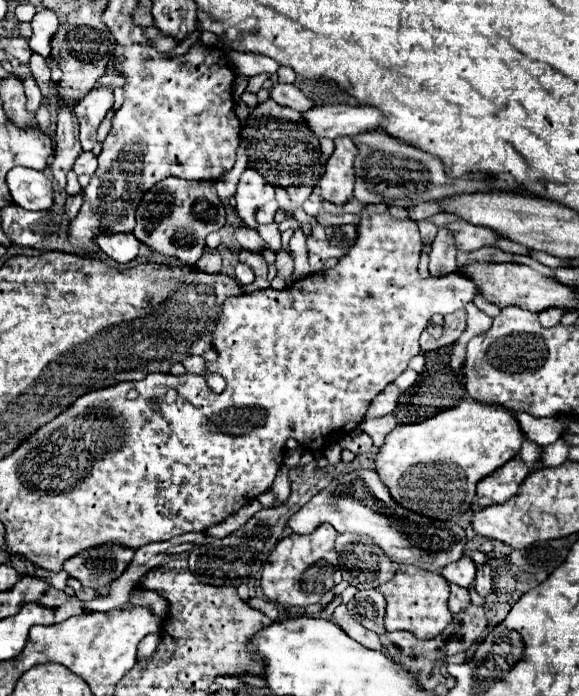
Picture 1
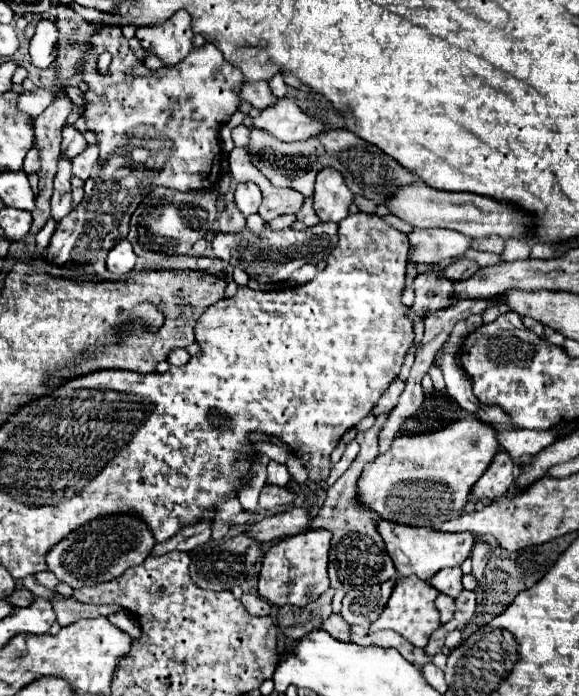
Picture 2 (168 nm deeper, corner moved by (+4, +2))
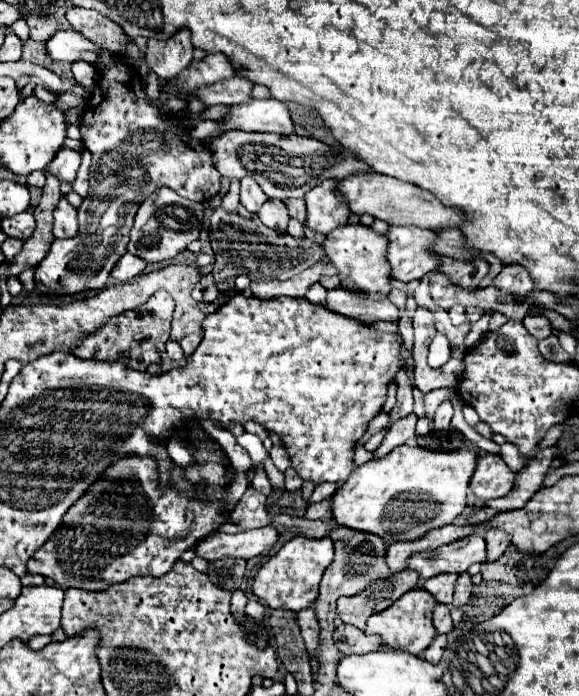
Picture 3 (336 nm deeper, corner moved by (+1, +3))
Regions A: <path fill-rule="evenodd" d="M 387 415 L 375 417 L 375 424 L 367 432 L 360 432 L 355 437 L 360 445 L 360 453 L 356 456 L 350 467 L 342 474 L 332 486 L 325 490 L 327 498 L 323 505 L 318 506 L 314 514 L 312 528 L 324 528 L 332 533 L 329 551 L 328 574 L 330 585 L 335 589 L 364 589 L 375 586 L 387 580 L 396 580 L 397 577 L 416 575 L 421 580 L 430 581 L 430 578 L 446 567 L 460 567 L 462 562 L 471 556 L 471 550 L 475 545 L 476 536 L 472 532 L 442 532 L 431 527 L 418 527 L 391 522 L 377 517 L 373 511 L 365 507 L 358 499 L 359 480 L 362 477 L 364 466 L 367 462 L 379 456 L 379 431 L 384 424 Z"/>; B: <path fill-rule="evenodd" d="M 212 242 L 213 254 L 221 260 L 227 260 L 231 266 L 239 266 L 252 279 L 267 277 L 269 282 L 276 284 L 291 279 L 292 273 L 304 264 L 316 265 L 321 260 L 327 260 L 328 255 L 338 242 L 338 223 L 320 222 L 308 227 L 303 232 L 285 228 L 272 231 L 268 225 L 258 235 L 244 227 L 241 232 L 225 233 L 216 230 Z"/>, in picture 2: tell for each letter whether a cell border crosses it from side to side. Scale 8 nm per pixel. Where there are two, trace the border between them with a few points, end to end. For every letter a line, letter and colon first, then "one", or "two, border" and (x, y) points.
A: two, border (376, 516), (373, 519), (375, 530), (380, 536), (385, 551), (398, 575)
B: one

